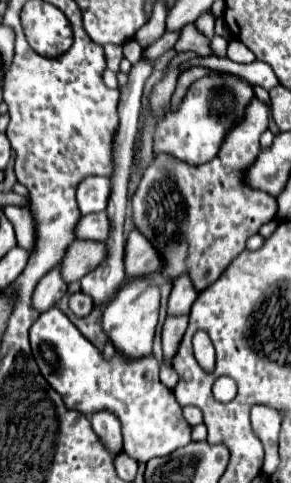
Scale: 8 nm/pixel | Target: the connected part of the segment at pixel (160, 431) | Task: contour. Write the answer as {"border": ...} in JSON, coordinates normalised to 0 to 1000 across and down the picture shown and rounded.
{"border":[[[196,634],[134,650],[100,700],[141,774],[216,820],[230,845],[285,857],[388,849],[423,886],[423,936],[443,936],[471,957],[574,944],[656,915],[656,882],[629,865],[595,812],[546,791],[546,749],[526,737],[457,749],[416,737],[354,745],[340,725]]]}

